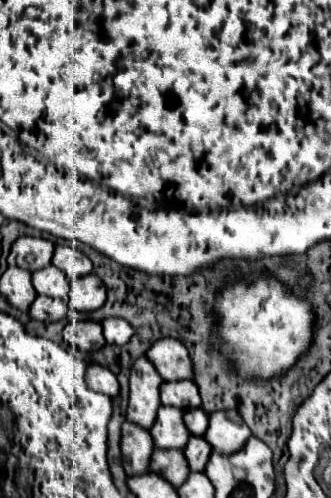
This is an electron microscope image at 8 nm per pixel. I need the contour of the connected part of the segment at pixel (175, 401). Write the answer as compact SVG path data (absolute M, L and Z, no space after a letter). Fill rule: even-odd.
M192 380L164 382L160 386L160 400L164 406L176 406L182 410L192 410L192 408L202 404L198 386Z

